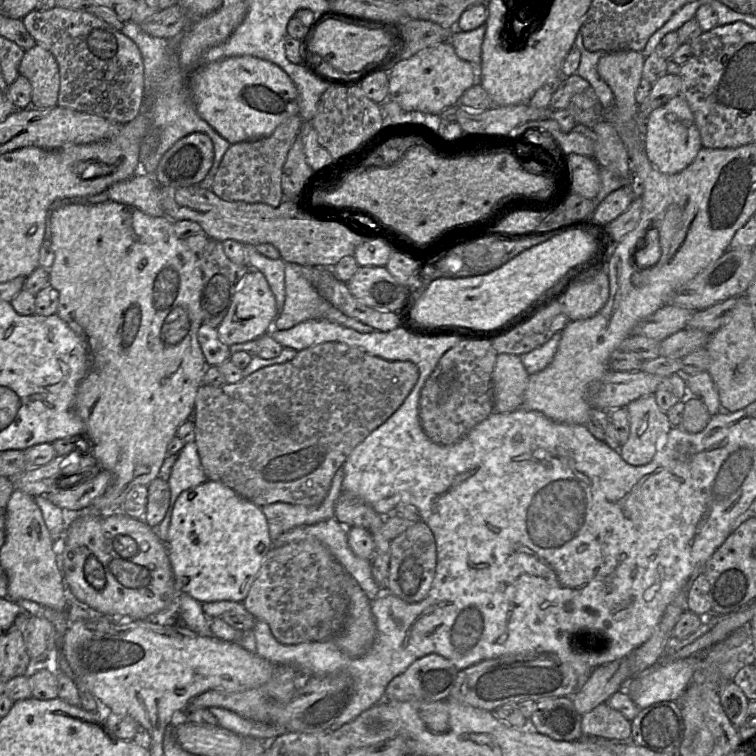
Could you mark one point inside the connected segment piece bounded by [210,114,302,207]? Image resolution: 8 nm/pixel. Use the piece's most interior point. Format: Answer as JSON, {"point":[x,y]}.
{"point":[250,171]}

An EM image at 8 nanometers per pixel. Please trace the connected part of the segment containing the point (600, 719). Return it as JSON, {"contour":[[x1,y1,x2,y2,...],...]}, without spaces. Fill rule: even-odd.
{"contour":[[606,702,582,715,581,729,584,737,601,737,619,742,631,739,631,722]]}

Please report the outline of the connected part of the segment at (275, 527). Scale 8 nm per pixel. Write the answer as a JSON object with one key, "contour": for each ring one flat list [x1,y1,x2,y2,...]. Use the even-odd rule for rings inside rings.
{"contour":[[342,466,336,471,326,498,318,506,276,502,260,507,267,518,271,540,274,542,280,534,297,526,316,524,334,517,335,503,342,492,343,480]]}

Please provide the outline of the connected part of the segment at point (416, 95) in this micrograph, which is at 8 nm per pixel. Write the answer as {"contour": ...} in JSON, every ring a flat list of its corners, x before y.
{"contour":[[442,42,395,62,389,71,389,99,398,103,405,111,439,115,445,108,457,105,467,89,480,84,480,78,480,64,462,60,450,42]]}

